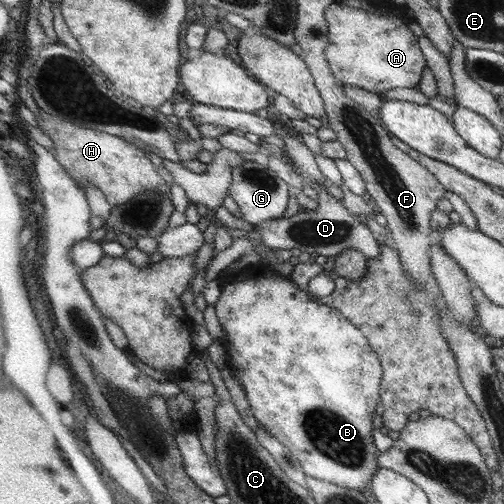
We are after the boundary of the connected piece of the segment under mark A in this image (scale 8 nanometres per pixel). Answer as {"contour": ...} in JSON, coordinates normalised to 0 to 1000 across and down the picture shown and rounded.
{"contour":[[[661,4],[645,20],[651,91],[645,115],[663,155],[681,169],[710,171],[754,188],[776,175],[817,175],[833,163],[845,119],[833,103],[829,73],[794,36],[758,32],[754,24],[694,16]]]}

